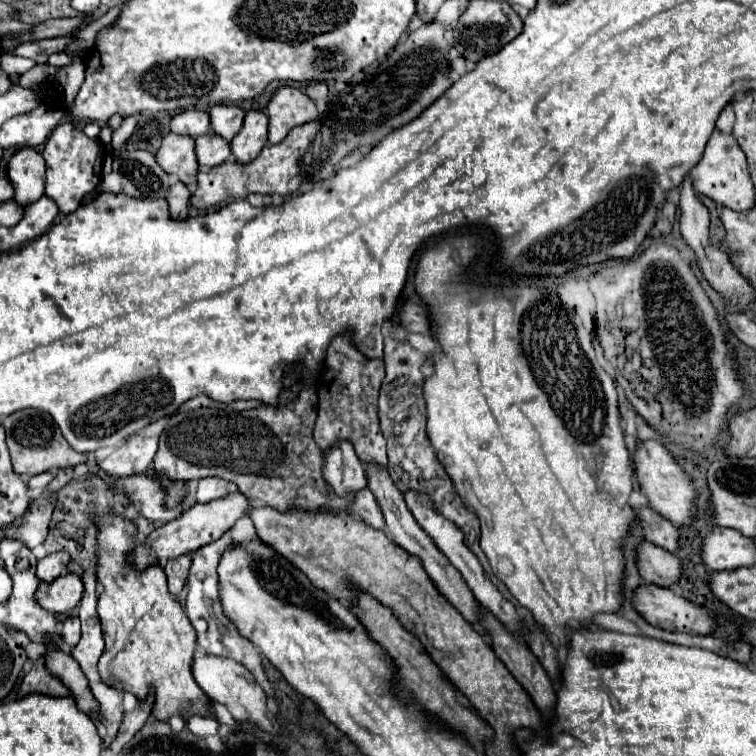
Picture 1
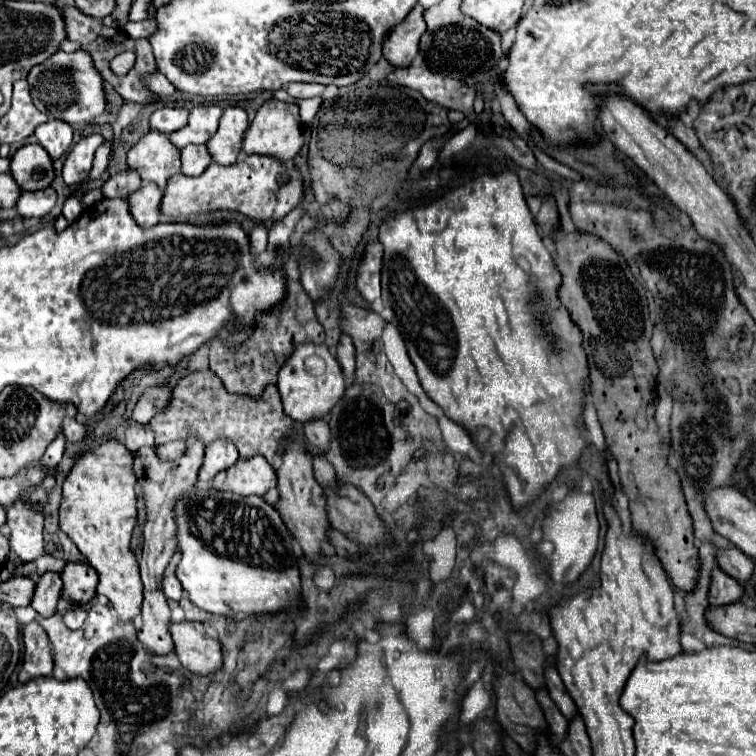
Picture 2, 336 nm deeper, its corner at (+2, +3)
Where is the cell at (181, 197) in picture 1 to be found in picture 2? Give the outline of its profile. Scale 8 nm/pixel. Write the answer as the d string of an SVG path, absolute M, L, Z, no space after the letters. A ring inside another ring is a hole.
M146 183L144 187L140 187L136 193L132 193L128 197L130 201L130 213L136 219L136 223L144 229L158 225L160 221L160 201L162 201L164 193L154 185L154 183Z

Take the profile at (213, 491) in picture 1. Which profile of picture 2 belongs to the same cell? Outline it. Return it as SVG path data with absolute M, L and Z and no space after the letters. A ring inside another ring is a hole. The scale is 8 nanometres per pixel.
M214 441L212 445L206 447L204 463L200 467L200 481L210 481L214 479L220 471L230 469L238 461L236 447L230 441Z

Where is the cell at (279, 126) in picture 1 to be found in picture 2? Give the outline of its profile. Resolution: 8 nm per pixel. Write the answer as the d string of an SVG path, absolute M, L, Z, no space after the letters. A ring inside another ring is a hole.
M268 99L256 113L254 121L250 123L246 135L244 135L244 143L242 149L252 155L270 155L270 157L278 157L280 161L288 163L296 157L296 153L302 149L304 145L304 123L300 119L298 113L298 105L294 103L284 103L278 99Z

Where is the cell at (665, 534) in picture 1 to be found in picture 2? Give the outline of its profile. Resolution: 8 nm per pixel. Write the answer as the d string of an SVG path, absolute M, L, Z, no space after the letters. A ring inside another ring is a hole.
M728 547L716 549L716 563L724 573L728 573L738 581L748 581L754 569L754 563L750 557L746 557L738 549L728 549Z

